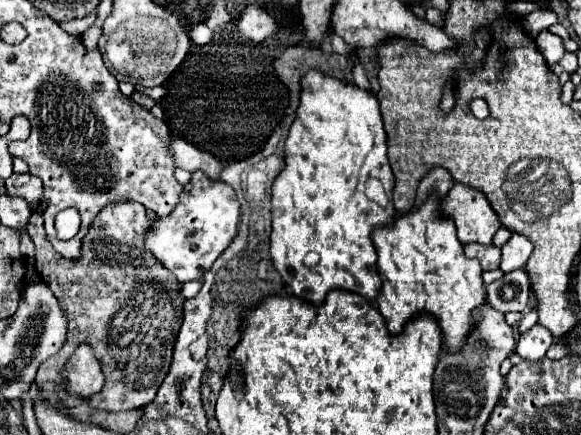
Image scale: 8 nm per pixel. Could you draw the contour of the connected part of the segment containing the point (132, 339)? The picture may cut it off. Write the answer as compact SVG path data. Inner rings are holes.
M114 202L92 222L82 258L64 260L46 238L42 214L32 214L28 234L36 246L36 270L58 302L62 302L68 318L66 346L62 346L54 358L48 358L36 374L36 388L40 388L52 404L74 408L88 402L96 410L124 412L144 408L154 400L172 362L174 342L182 324L184 298L180 294L182 284L144 248L144 236L150 226L152 218L142 204ZM118 314L120 326L110 326ZM82 342L90 342L106 376L102 392L88 400L68 396L62 390L62 382L58 382L66 358Z

